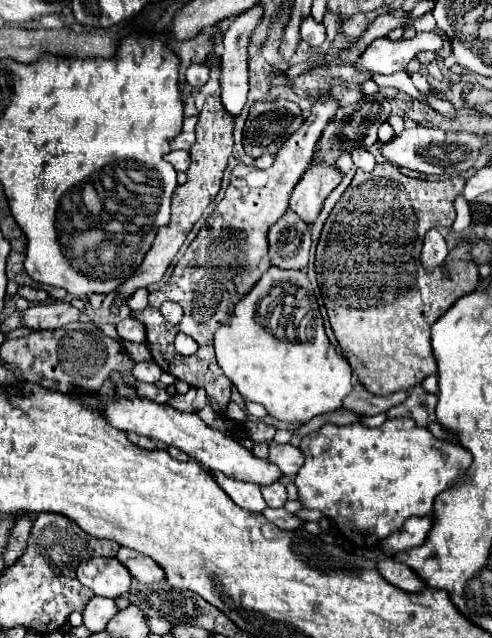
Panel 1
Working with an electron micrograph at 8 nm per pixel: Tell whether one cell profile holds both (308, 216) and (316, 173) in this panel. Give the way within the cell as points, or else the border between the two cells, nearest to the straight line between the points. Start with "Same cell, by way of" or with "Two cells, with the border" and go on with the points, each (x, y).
Same cell, by way of (310, 195)

